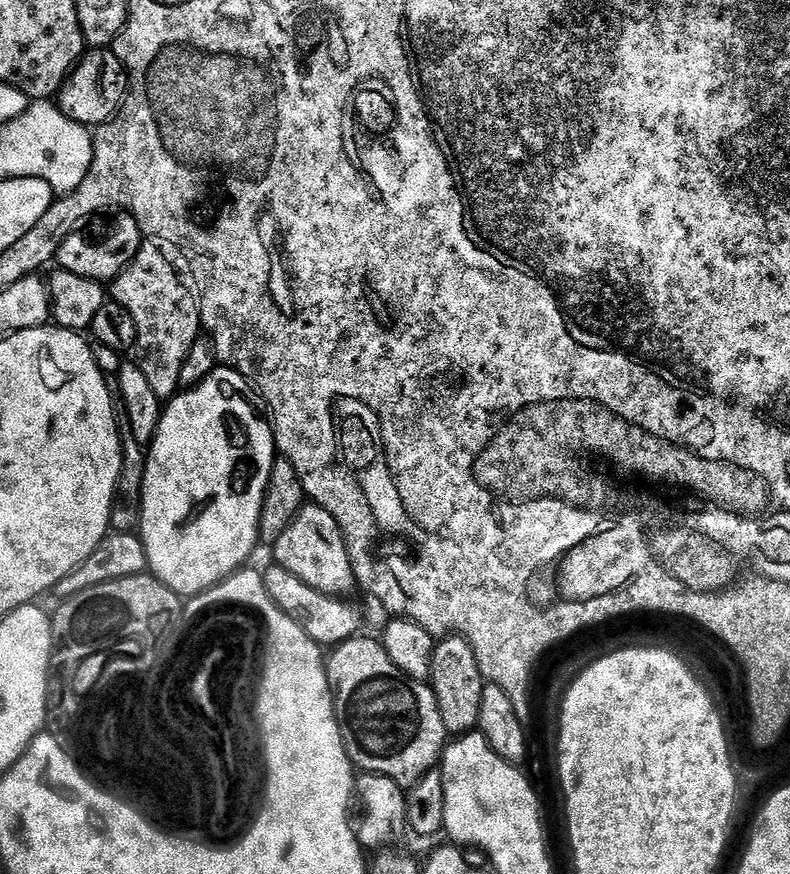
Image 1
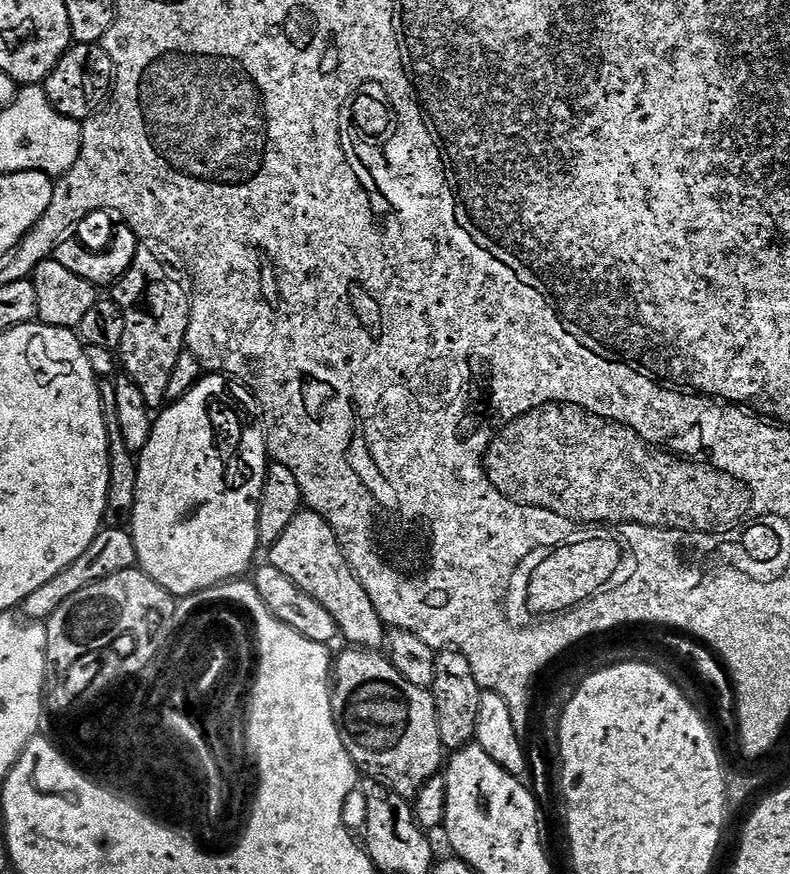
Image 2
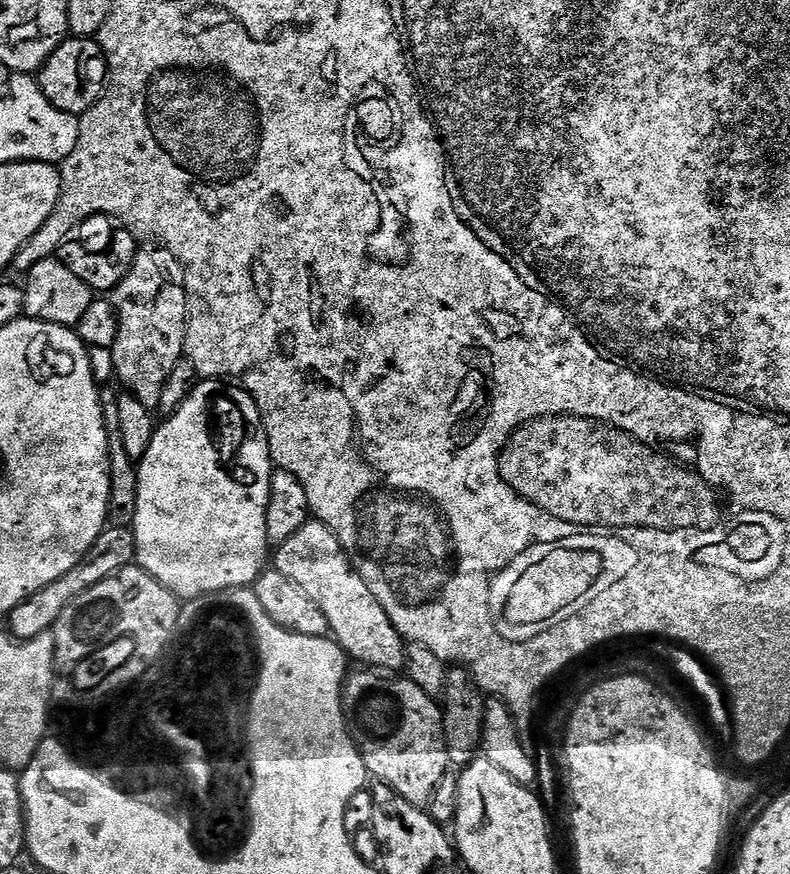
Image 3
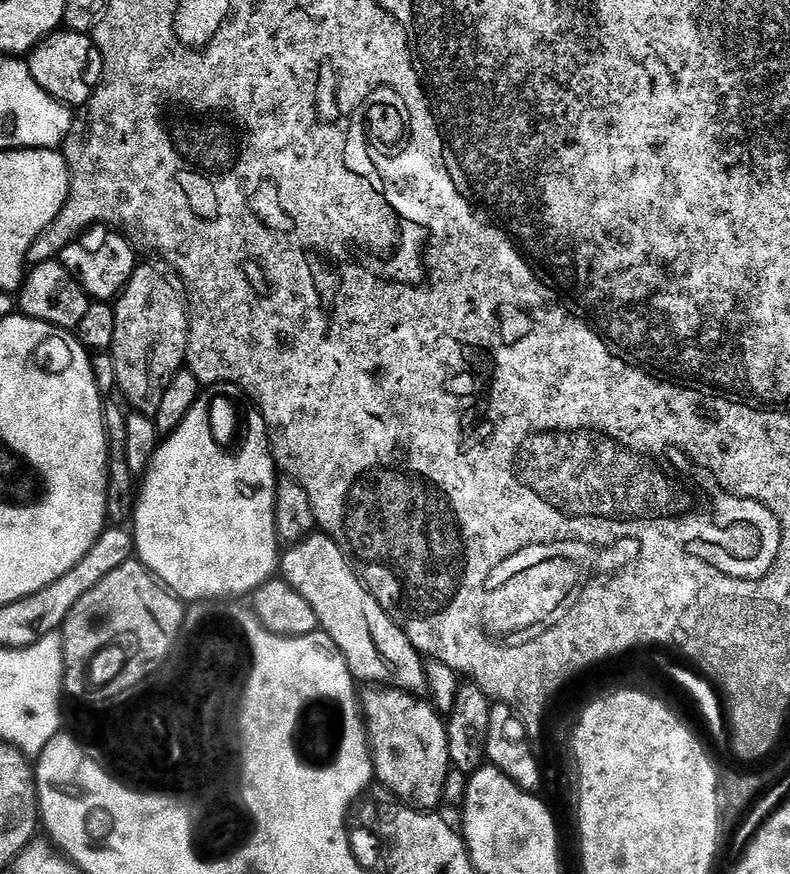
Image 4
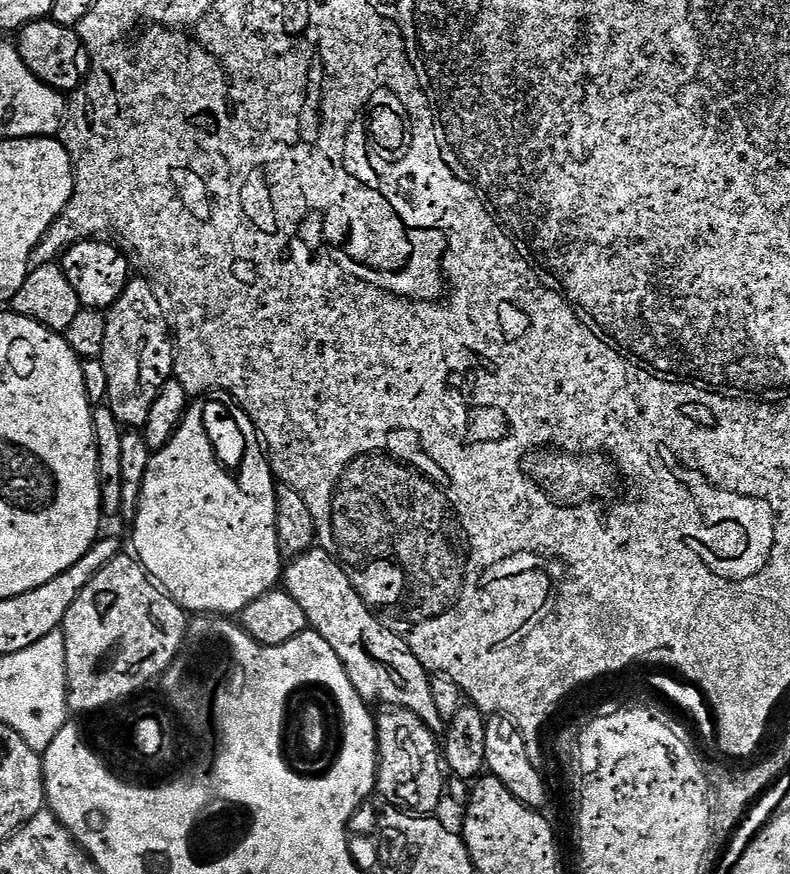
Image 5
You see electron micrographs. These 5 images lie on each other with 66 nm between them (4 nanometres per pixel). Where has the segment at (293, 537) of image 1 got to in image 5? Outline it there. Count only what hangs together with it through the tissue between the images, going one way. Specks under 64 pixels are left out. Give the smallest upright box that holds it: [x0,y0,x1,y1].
[282,546,446,734]

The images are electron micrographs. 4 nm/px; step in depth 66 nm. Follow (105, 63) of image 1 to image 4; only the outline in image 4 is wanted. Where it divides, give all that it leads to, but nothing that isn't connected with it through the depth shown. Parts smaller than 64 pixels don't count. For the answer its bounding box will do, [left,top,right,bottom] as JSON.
[26,30,104,106]

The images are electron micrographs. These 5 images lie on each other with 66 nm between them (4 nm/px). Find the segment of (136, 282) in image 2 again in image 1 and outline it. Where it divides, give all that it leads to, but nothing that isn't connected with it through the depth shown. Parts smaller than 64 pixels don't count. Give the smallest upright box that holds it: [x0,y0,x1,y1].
[110,239,202,402]

